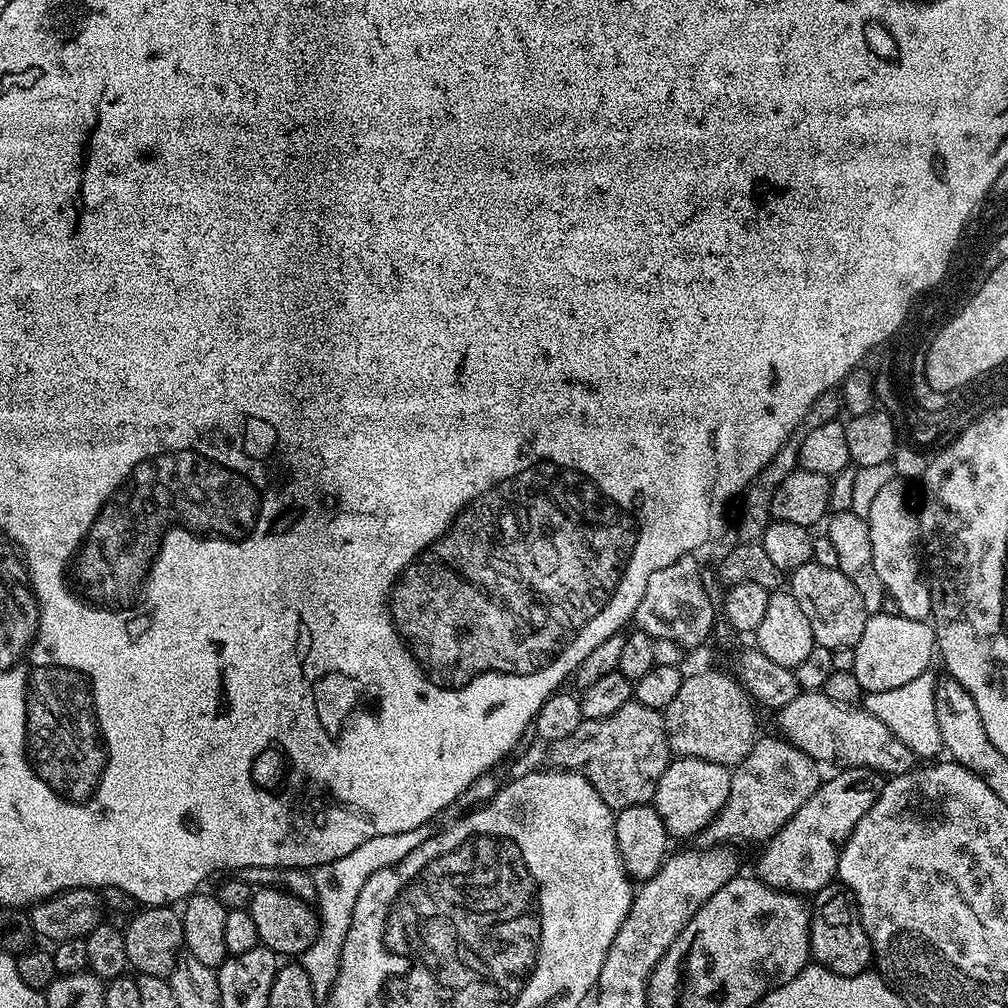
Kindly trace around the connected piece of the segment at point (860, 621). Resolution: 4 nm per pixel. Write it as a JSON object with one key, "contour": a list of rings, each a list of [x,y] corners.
{"contour":[[[815,562],[798,566],[796,572],[791,573],[790,591],[794,598],[798,598],[798,606],[802,606],[810,621],[810,630],[814,630],[817,645],[828,649],[853,648],[862,638],[862,632],[870,613],[866,606],[862,606],[862,594],[854,587],[854,582],[846,578],[846,574],[839,568],[822,566]]]}

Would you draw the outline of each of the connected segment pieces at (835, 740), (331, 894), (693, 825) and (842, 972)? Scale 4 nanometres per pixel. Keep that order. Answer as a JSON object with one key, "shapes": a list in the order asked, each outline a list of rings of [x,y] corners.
{"shapes":[[[[801,691],[800,695],[794,698],[785,708],[775,713],[776,724],[780,727],[779,735],[796,748],[800,748],[806,754],[813,757],[821,765],[840,764],[841,769],[845,768],[870,768],[874,772],[887,774],[889,777],[901,776],[913,771],[917,767],[918,758],[894,733],[887,728],[878,718],[874,718],[860,706],[849,706],[839,704],[824,696],[823,691],[806,692]]],[[[426,823],[414,830],[402,830],[402,834],[382,834],[381,836],[375,836],[374,838],[370,838],[370,842],[362,842],[362,846],[357,846],[356,849],[350,850],[350,854],[346,854],[346,858],[338,858],[334,862],[320,864],[316,868],[311,869],[314,887],[317,890],[317,898],[314,904],[318,909],[318,935],[316,941],[305,952],[300,953],[298,963],[306,970],[306,974],[310,974],[312,989],[316,991],[317,997],[327,997],[328,993],[332,991],[332,983],[336,980],[336,970],[340,965],[342,942],[350,930],[350,918],[354,910],[354,902],[358,898],[358,894],[362,894],[362,886],[366,886],[370,874],[374,874],[383,868],[388,868],[391,864],[397,864],[402,858],[406,858],[406,854],[410,854],[410,850],[422,846],[422,842],[426,842],[433,836],[434,828],[432,827],[431,823]]],[[[679,757],[669,763],[659,779],[652,805],[671,837],[699,835],[724,807],[730,782],[731,771],[727,765]]],[[[843,886],[823,888],[820,892],[815,893],[811,910],[811,959],[820,967],[839,976],[857,976],[869,971],[870,965],[873,963],[872,943],[862,926],[860,911],[851,892]]]]}

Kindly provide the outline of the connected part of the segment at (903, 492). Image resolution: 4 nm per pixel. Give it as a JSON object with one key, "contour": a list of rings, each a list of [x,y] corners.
{"contour":[[[895,478],[885,484],[870,508],[868,529],[872,547],[872,565],[882,582],[890,604],[901,617],[913,622],[925,621],[932,611],[932,591],[926,572],[920,569],[920,521],[915,507],[908,500],[908,490]]]}

